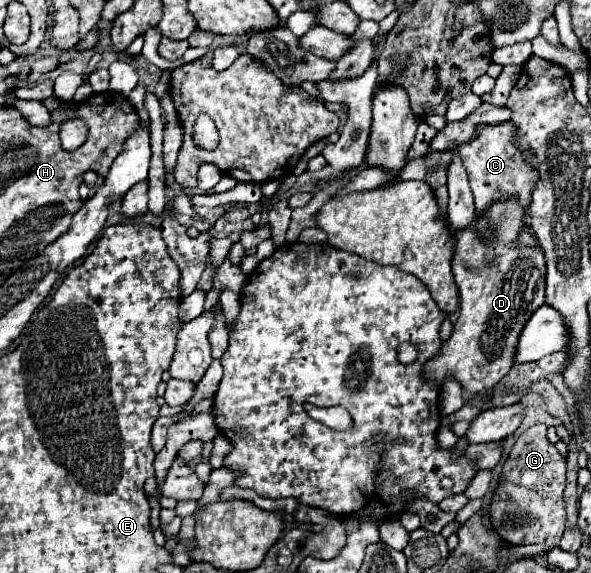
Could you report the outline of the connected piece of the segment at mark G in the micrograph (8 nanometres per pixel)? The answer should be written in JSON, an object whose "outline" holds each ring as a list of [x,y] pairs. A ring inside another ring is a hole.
{"outline":[[[533,425],[533,427],[529,427],[519,439],[517,439],[517,443],[515,443],[515,447],[511,449],[511,455],[509,455],[509,459],[505,461],[505,465],[503,465],[503,475],[501,475],[501,481],[499,481],[499,487],[497,487],[497,493],[495,493],[495,497],[493,497],[493,503],[491,503],[491,509],[489,509],[489,515],[491,515],[491,523],[493,525],[497,525],[497,529],[499,529],[499,535],[507,541],[507,543],[511,543],[511,545],[531,545],[531,543],[545,543],[545,545],[557,545],[559,541],[561,541],[561,537],[563,537],[563,533],[565,533],[565,521],[567,521],[567,515],[565,515],[565,503],[563,503],[563,491],[565,491],[565,473],[567,473],[567,459],[555,449],[555,445],[553,443],[549,443],[549,439],[547,439],[547,435],[545,435],[545,431],[547,431],[547,425]]]}

